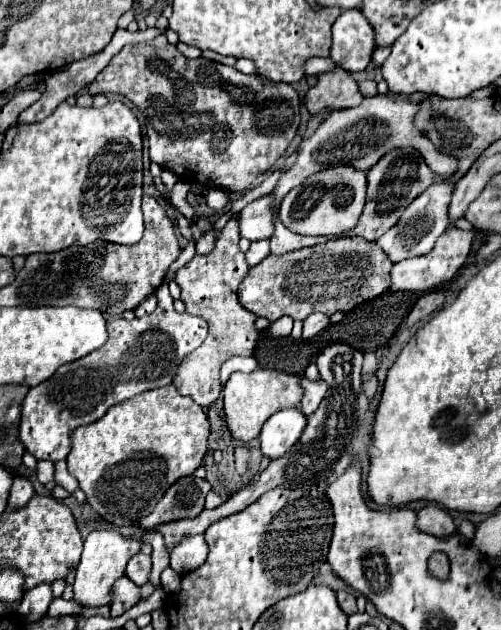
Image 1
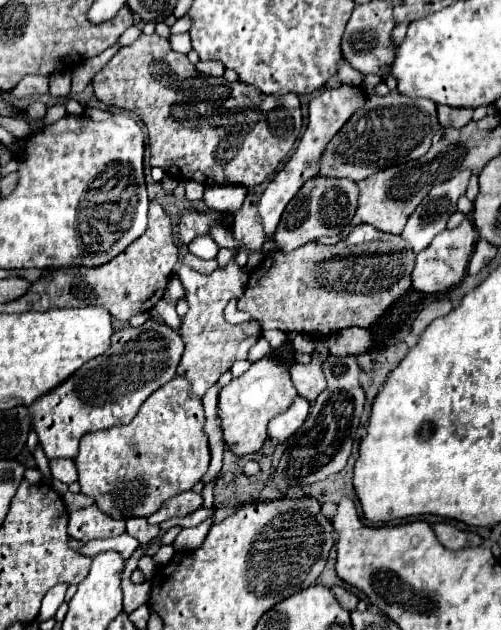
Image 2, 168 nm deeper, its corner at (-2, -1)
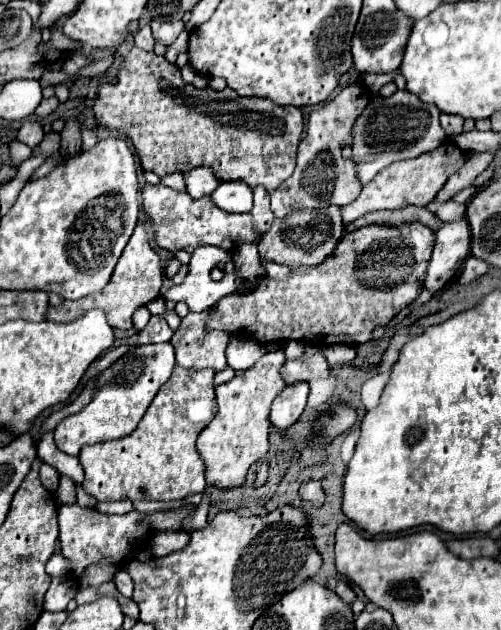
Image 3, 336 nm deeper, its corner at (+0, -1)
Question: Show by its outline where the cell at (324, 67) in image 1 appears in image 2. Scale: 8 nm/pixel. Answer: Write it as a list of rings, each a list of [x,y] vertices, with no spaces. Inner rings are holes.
[[[341,60],[339,70],[337,70],[337,78],[339,78],[343,84],[359,86],[359,84],[361,84],[361,80],[363,80],[363,74],[361,74],[361,72],[357,72],[355,68],[351,68],[345,60]]]

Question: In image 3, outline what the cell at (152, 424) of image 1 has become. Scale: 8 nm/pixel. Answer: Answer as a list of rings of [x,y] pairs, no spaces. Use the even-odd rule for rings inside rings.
[[[179,366],[173,368],[171,378],[153,398],[147,414],[139,422],[139,428],[129,434],[127,438],[85,446],[79,454],[79,460],[85,470],[85,482],[83,488],[91,496],[97,498],[97,502],[115,502],[115,500],[183,500],[189,494],[203,492],[205,490],[205,464],[199,458],[195,450],[195,440],[199,432],[213,420],[217,412],[217,400],[215,400],[215,388],[213,388],[213,376],[215,370],[183,370]]]

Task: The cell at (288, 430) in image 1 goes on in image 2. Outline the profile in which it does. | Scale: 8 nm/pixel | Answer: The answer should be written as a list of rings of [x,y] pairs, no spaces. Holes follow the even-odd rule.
[[[295,398],[295,402],[289,406],[287,412],[275,416],[269,422],[269,438],[277,444],[285,442],[289,436],[293,436],[301,428],[307,414],[309,414],[309,402],[303,398]]]

